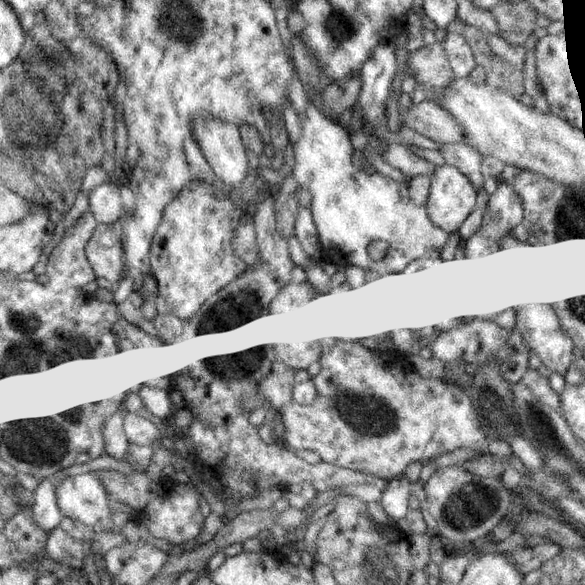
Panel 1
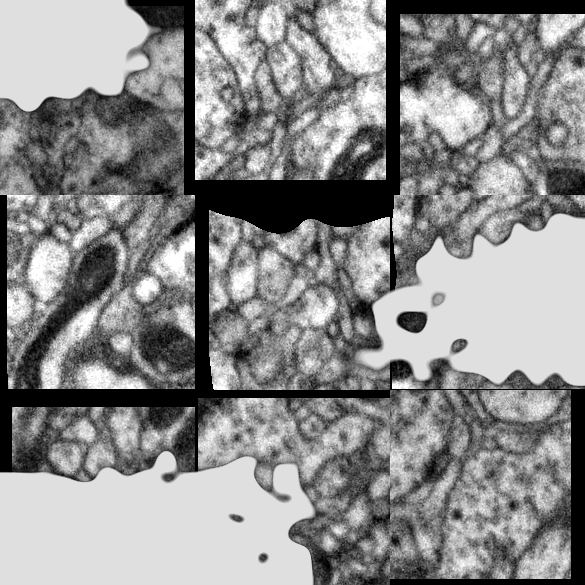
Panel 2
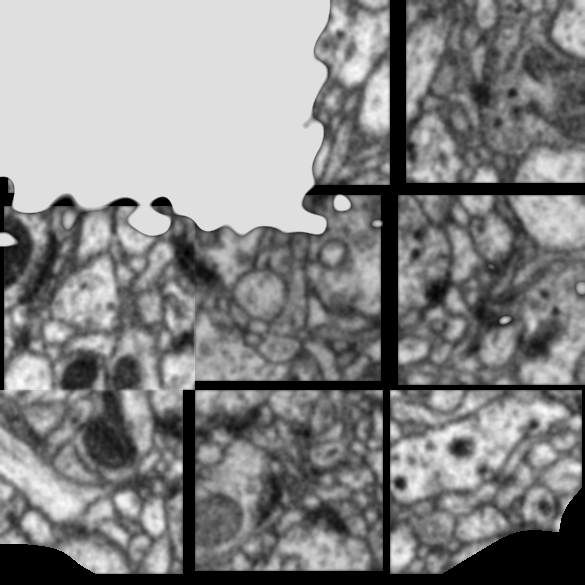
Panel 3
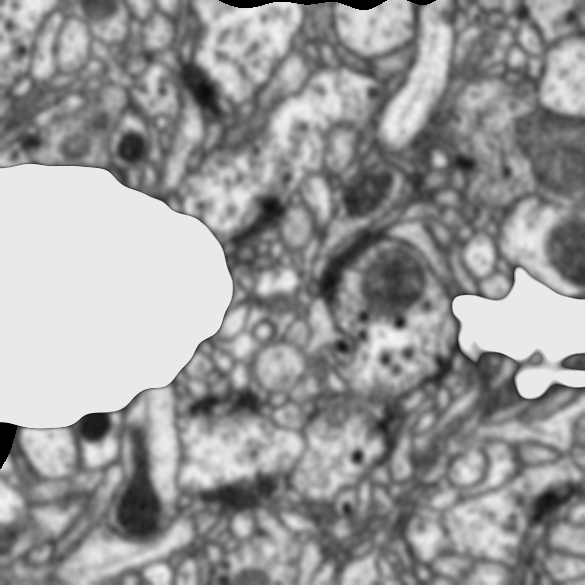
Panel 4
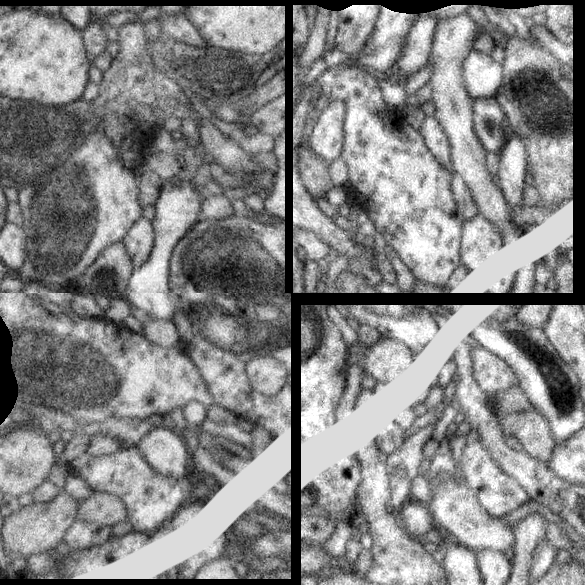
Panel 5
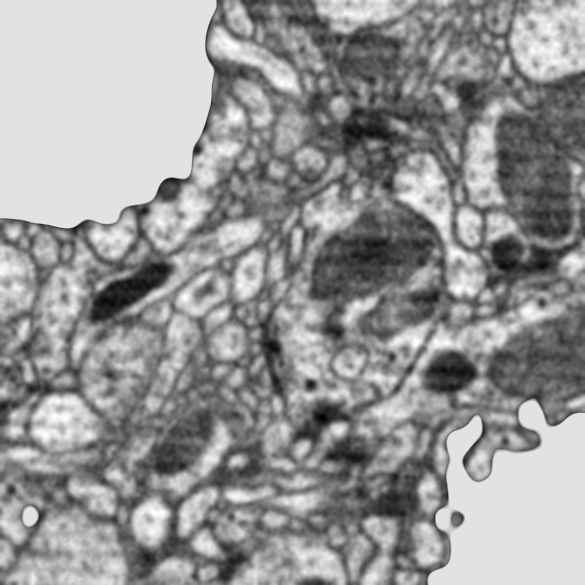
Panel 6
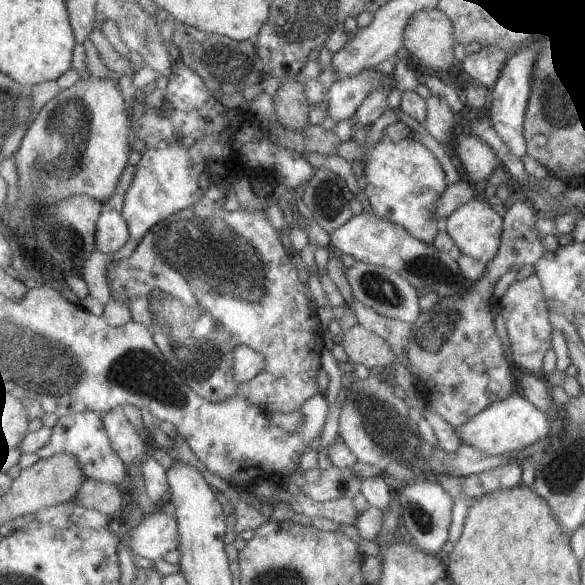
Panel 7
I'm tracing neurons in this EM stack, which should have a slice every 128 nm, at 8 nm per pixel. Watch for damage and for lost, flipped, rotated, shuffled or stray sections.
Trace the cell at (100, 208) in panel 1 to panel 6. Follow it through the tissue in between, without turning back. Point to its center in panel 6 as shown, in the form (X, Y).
(467, 228)

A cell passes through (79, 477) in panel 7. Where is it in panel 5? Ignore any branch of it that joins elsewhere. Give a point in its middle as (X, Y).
(38, 528)

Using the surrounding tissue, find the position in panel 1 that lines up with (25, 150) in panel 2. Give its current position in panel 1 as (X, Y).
(131, 87)

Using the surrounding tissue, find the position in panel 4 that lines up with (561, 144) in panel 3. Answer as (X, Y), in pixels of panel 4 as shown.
(551, 207)

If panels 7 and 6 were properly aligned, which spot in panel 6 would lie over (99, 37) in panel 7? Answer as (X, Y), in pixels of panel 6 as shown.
(485, 37)

